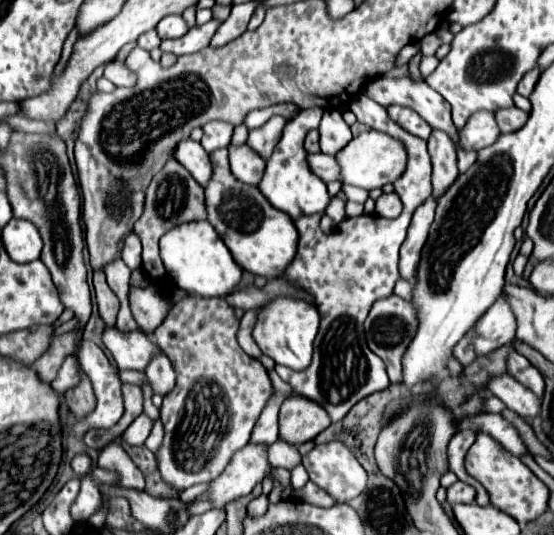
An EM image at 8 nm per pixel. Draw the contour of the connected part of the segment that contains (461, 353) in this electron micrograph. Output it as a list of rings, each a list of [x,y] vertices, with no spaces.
[[[470,333],[454,347],[454,357],[466,367],[466,365],[470,365],[474,359],[476,359],[476,353],[474,353],[474,349],[472,349],[472,345],[470,345]]]

